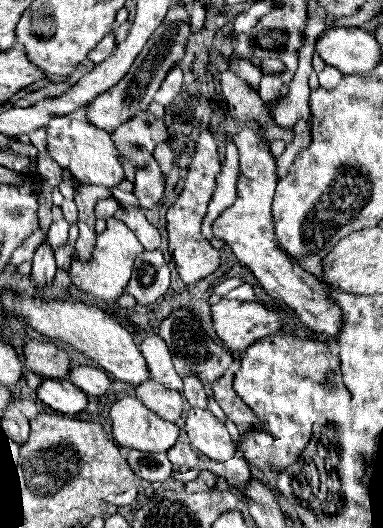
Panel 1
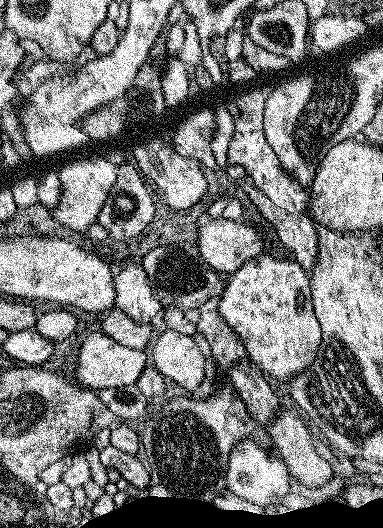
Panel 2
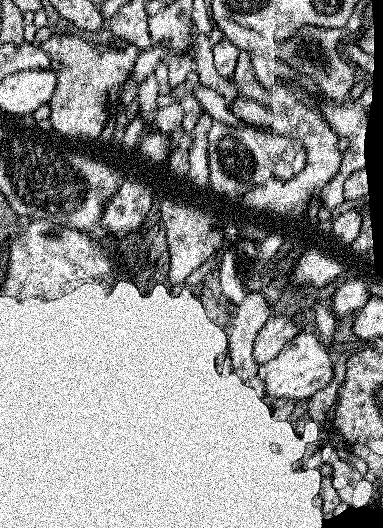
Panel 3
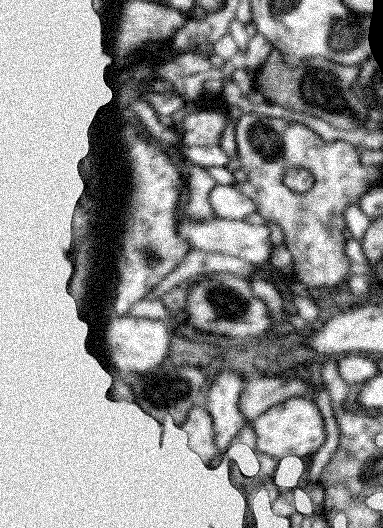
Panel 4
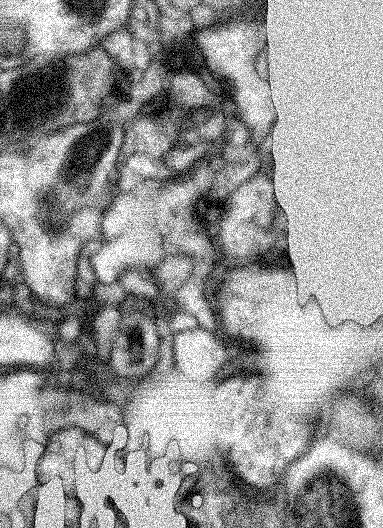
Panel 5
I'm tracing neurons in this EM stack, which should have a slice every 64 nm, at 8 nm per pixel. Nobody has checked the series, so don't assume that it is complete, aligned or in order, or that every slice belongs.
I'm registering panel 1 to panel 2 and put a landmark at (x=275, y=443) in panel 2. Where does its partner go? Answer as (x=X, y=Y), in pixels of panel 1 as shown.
(x=254, y=521)

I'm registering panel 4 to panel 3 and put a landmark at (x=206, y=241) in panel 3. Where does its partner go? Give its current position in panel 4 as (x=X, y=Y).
(x=157, y=264)

